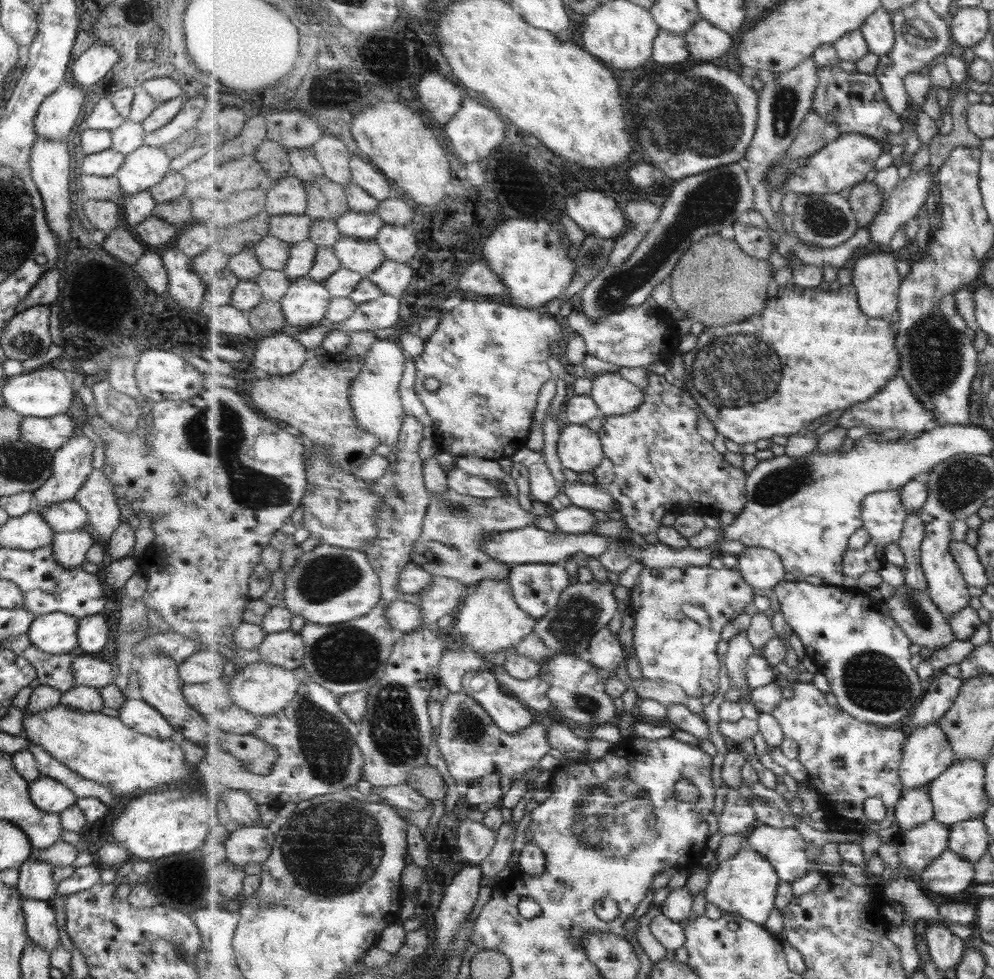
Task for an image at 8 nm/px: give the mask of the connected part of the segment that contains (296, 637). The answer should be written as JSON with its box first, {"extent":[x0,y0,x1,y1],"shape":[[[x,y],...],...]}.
{"extent":[259,629,306,671],"shape":[[[291,629],[266,633],[265,640],[259,645],[261,660],[294,671],[304,666],[306,646],[300,633]]]}

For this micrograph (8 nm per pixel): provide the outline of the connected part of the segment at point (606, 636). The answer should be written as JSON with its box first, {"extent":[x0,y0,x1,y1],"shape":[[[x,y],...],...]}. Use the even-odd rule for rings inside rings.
{"extent":[587,628,623,670],"shape":[[[602,628],[591,637],[587,652],[589,661],[600,670],[615,670],[623,662],[623,646],[609,628]]]}

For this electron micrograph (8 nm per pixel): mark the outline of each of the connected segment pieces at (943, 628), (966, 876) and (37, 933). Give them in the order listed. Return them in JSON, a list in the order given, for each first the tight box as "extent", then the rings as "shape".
[{"extent":[885,582,956,651],"shape":[[[905,582],[897,587],[894,595],[885,601],[890,611],[887,614],[891,614],[897,624],[904,628],[912,642],[921,647],[928,647],[934,651],[951,644],[956,636],[945,614],[932,602],[928,594],[908,591],[908,589],[919,590],[919,588],[909,587]]]},{"extent":[919,849,975,896],"shape":[[[947,849],[919,874],[924,888],[939,896],[958,896],[975,884],[975,866],[960,854]]]},{"extent":[20,897,59,954],"shape":[[[23,897],[20,909],[24,916],[25,934],[31,943],[35,943],[48,954],[59,946],[59,935],[55,925],[53,909],[47,901]]]}]

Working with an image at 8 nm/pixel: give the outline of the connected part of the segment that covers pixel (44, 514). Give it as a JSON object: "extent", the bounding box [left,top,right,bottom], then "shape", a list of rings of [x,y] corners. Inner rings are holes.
{"extent":[39,500,87,534],"shape":[[[73,500],[45,506],[39,516],[54,534],[81,530],[87,524],[87,513]]]}

